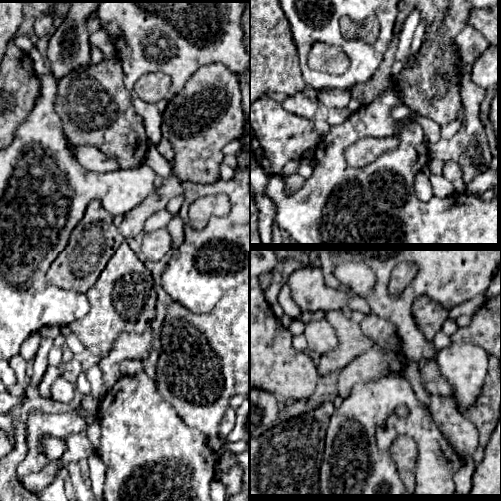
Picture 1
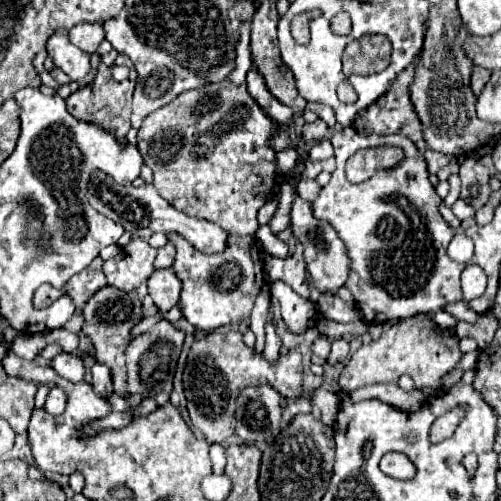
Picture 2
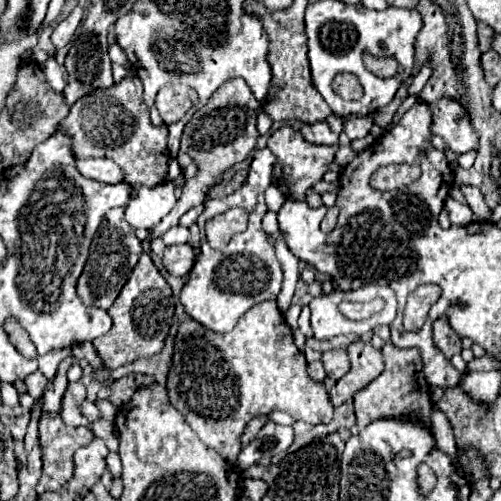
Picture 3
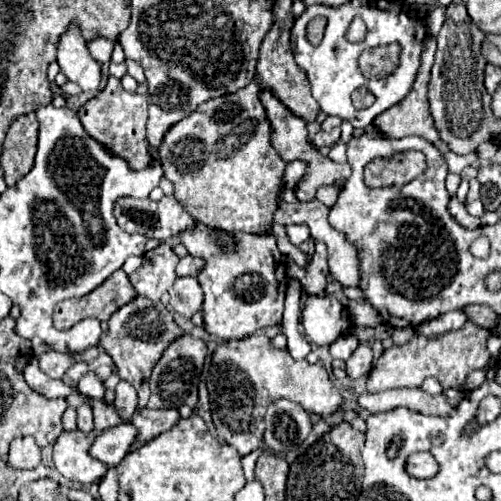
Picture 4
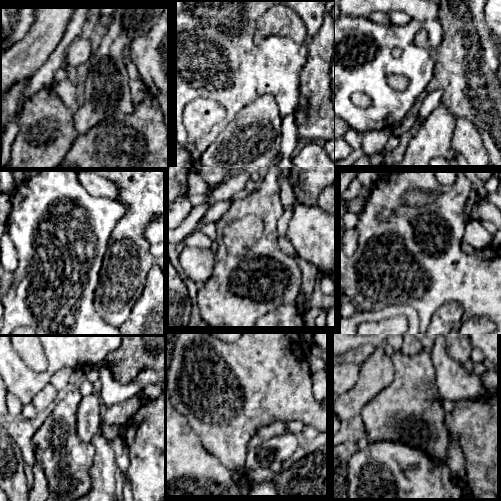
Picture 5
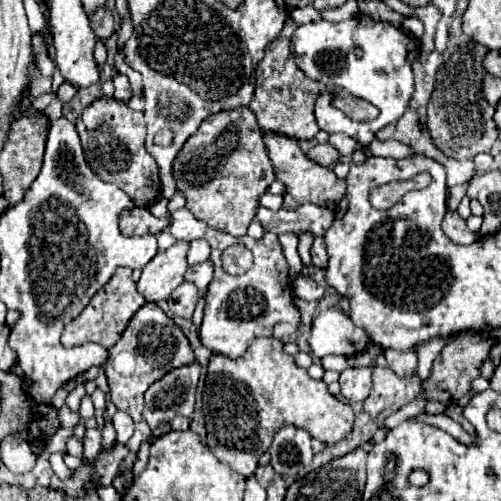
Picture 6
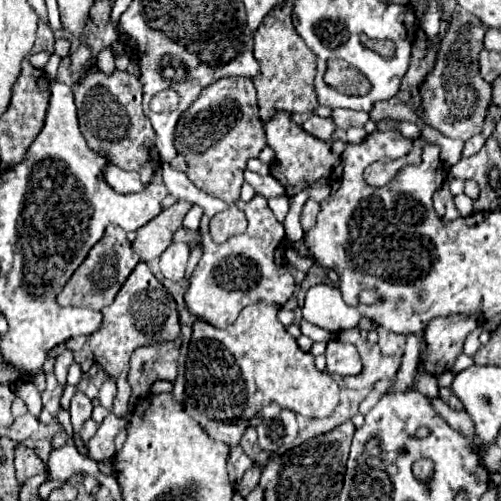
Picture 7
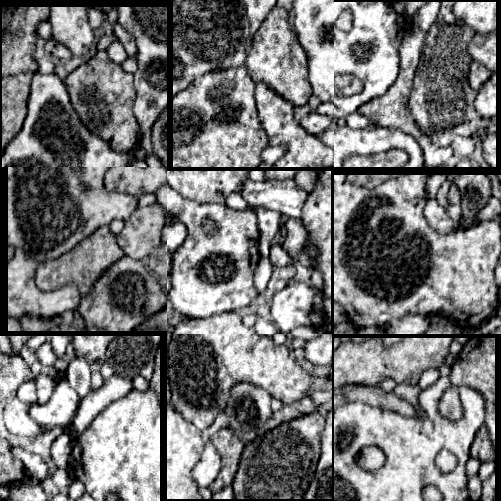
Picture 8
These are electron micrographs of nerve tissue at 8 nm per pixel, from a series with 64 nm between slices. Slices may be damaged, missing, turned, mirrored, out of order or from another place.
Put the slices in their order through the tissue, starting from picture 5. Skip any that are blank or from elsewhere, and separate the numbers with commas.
5, 3, 1, 7, 6, 8, 4, 2

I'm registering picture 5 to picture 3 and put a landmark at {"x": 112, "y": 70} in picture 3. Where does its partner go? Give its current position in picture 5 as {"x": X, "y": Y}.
{"x": 130, "y": 90}

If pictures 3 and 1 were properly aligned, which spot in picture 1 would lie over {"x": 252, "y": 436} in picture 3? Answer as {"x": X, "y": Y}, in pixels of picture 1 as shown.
{"x": 235, "y": 420}

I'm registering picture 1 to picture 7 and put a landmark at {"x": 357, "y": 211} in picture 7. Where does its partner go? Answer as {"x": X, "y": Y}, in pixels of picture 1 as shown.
{"x": 336, "y": 189}

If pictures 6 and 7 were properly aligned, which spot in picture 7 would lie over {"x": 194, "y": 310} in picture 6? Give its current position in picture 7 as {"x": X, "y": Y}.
{"x": 183, "y": 275}

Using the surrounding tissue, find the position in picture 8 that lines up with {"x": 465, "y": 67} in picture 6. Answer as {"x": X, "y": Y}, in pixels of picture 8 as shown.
{"x": 452, "y": 49}

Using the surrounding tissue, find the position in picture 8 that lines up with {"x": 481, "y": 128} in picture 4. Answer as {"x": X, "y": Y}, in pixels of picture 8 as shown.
{"x": 460, "y": 125}

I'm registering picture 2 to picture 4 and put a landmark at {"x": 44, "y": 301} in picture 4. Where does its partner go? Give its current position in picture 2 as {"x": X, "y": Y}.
{"x": 23, "y": 286}

